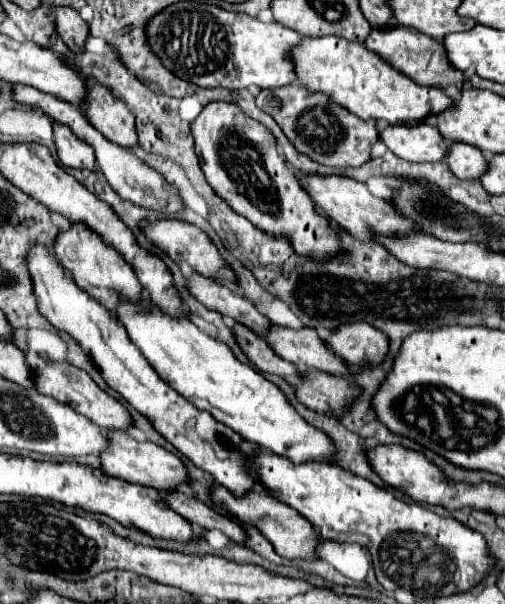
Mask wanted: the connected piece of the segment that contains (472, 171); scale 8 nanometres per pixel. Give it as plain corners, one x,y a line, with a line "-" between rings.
465,143
451,145
445,157
445,163
459,179
479,179
483,173
487,173
487,167
489,167
489,161
485,159
485,155
477,147
465,145

